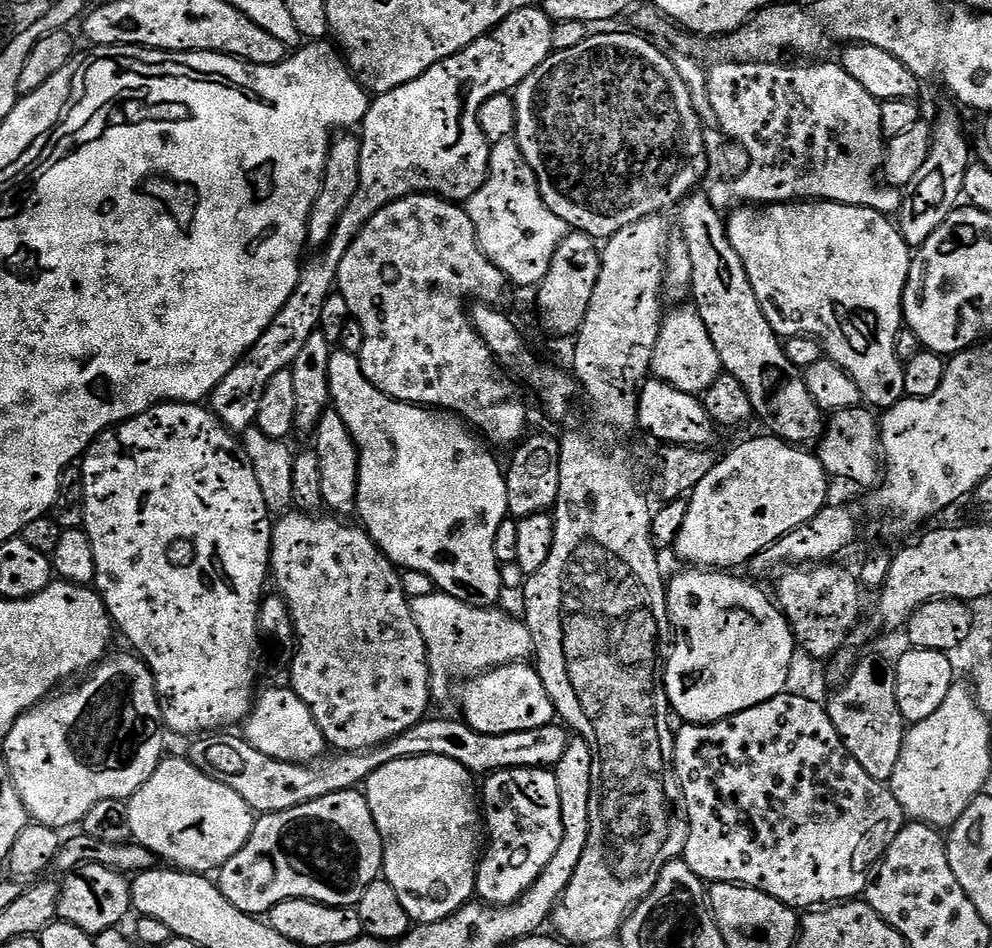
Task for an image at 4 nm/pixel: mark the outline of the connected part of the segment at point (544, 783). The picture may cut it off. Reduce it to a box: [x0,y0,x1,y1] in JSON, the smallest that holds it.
[475,768,562,906]

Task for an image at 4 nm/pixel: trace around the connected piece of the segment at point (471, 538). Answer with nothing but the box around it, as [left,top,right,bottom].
[329,348,510,608]

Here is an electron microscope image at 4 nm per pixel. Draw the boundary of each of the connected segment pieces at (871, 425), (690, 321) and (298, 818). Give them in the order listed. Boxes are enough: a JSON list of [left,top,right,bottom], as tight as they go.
[[818,406,882,489],[651,307,722,394],[218,790,384,918]]

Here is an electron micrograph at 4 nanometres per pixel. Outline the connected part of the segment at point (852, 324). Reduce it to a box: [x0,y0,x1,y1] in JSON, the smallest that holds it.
[727,200,913,410]

